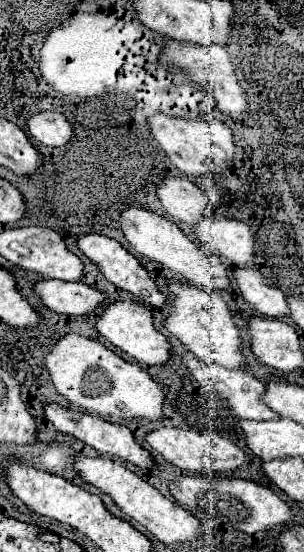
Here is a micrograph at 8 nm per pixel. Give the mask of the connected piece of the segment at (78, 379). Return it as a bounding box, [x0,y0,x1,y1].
[44,333,162,423]

